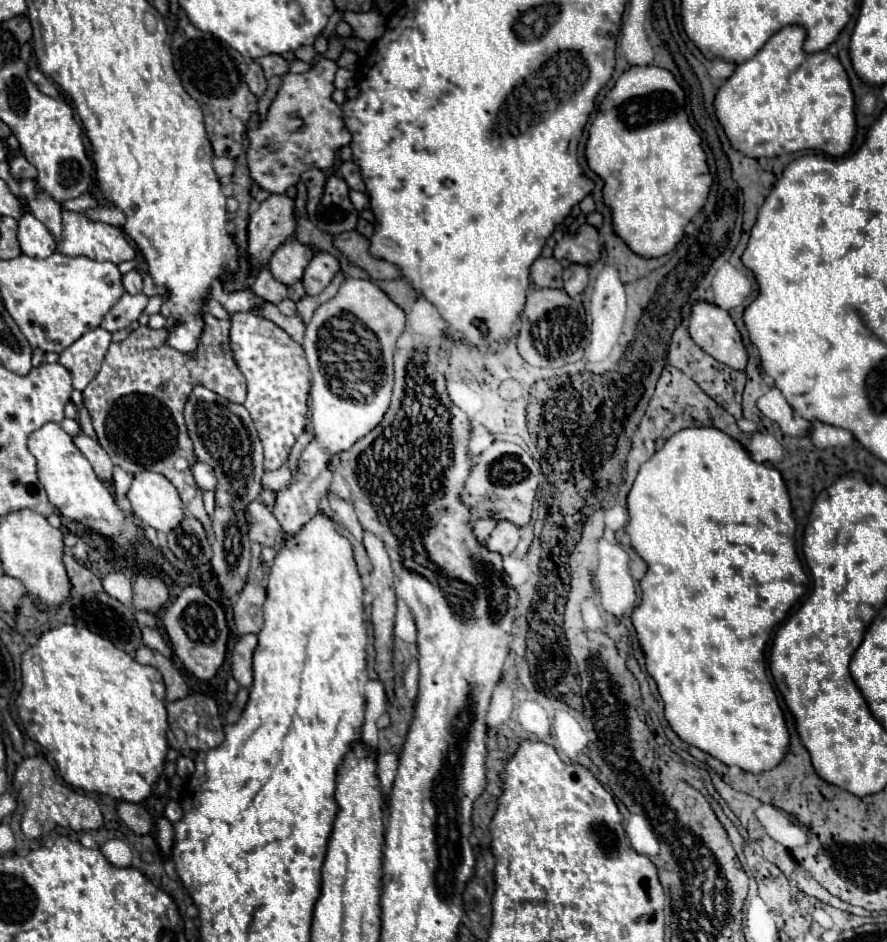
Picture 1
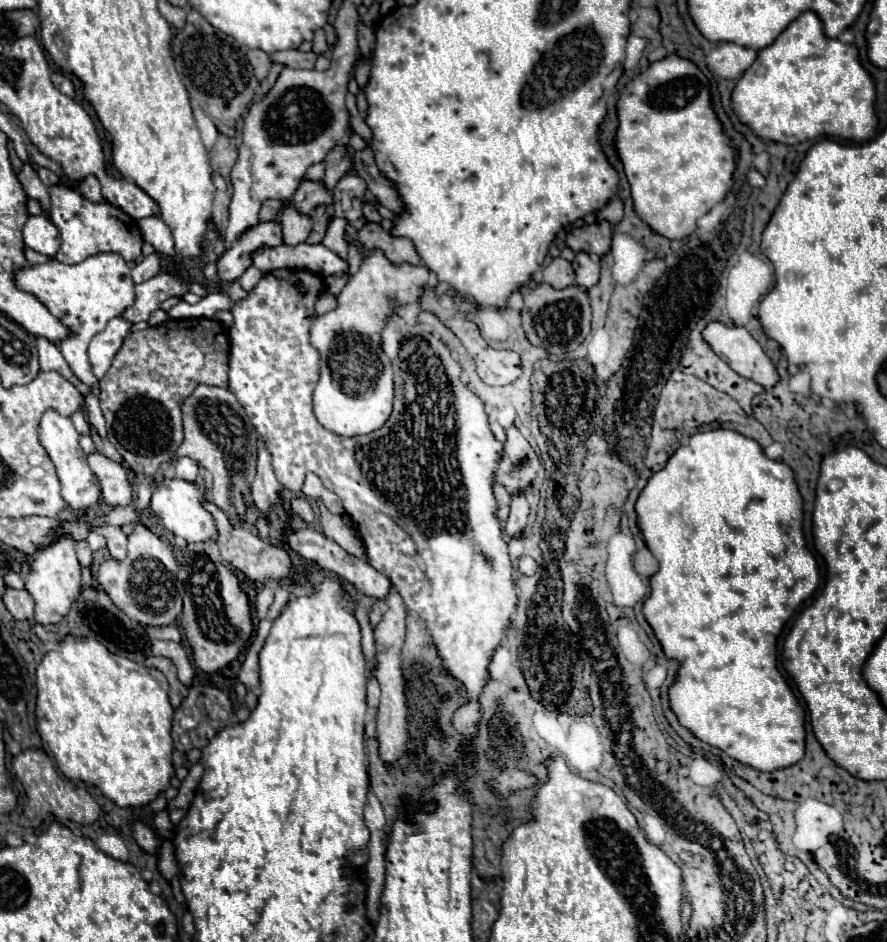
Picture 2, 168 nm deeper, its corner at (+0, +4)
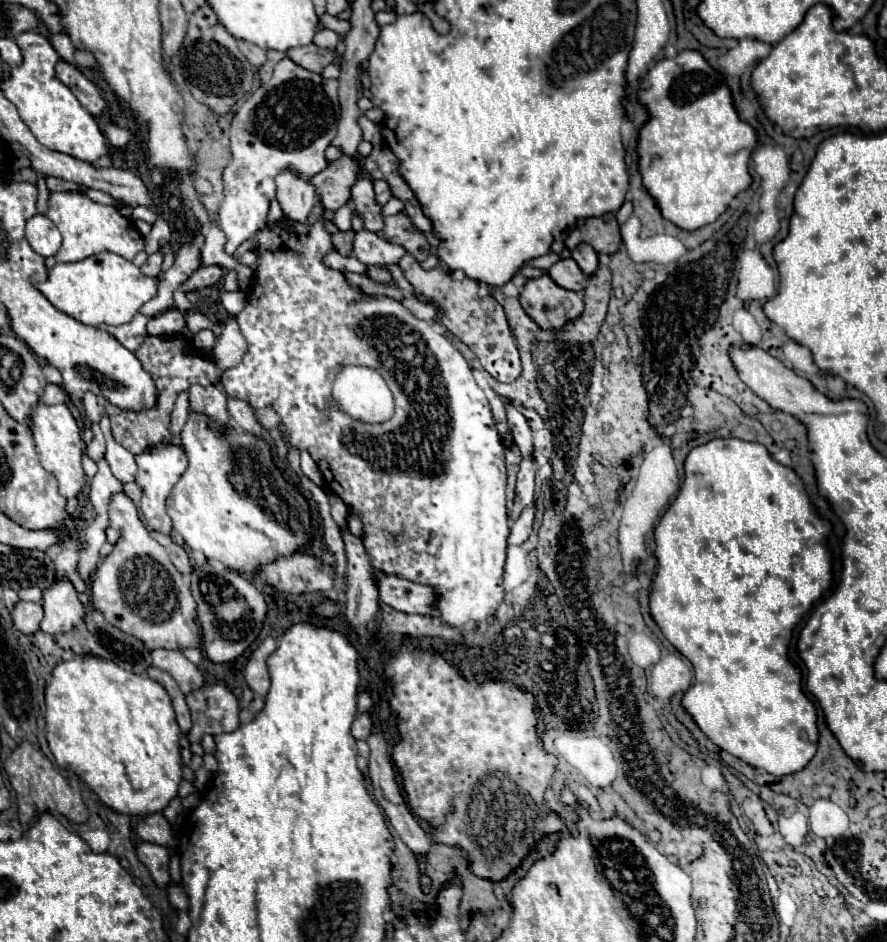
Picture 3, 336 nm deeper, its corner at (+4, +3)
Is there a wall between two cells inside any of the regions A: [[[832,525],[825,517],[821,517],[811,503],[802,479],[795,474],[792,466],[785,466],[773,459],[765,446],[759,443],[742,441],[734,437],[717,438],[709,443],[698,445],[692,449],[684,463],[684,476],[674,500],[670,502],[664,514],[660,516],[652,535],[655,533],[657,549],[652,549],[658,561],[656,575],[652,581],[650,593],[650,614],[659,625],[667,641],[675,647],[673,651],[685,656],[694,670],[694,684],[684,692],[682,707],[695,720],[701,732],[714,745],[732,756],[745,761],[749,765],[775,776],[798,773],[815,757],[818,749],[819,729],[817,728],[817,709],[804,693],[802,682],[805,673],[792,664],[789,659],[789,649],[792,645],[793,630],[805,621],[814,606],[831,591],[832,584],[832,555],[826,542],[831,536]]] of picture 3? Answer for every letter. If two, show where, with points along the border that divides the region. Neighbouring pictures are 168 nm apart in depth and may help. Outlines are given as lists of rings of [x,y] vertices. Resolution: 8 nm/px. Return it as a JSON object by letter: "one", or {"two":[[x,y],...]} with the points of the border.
{"A":"one"}

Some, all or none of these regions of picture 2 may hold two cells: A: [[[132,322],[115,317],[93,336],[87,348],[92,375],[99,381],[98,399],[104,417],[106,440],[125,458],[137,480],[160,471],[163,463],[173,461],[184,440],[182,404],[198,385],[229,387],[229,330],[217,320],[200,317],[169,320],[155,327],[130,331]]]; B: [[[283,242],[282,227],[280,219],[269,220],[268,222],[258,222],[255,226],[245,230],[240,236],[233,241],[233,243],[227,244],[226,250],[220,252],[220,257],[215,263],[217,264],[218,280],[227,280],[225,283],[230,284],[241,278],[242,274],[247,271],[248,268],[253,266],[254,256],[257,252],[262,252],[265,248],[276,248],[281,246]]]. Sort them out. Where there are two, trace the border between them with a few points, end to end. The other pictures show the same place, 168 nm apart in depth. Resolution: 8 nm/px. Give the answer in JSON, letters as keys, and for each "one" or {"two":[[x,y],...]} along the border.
{"A":{"two":[[130,331],[114,353],[110,366],[100,381]]},"B":"one"}

